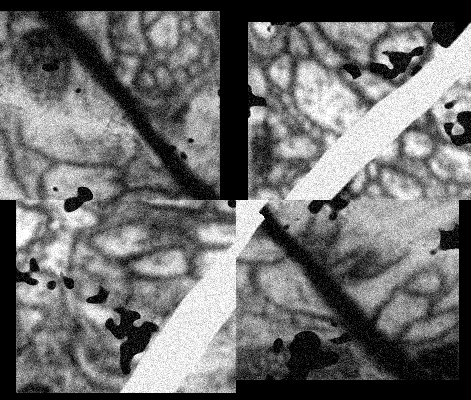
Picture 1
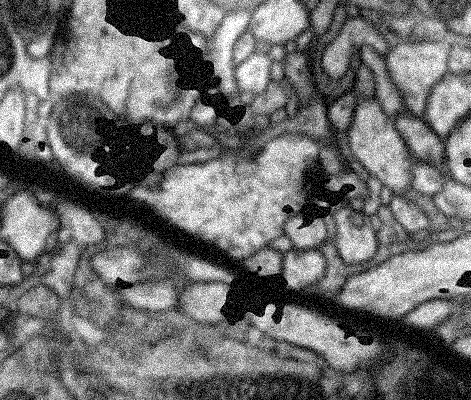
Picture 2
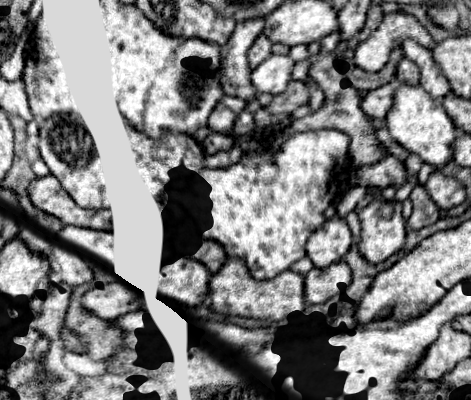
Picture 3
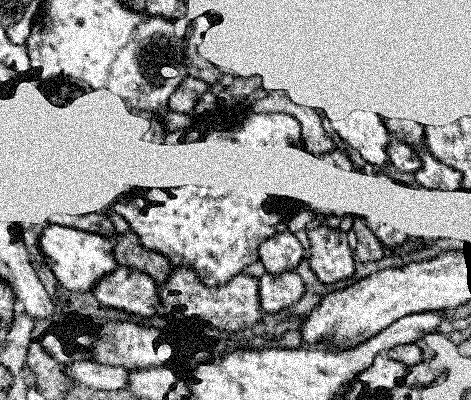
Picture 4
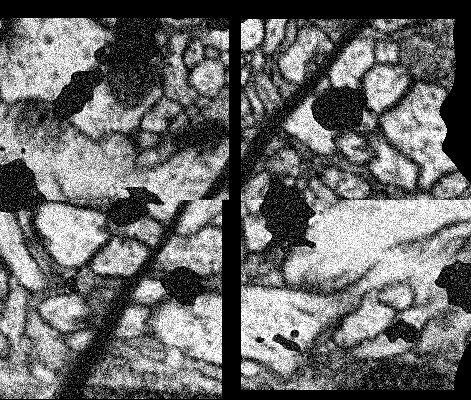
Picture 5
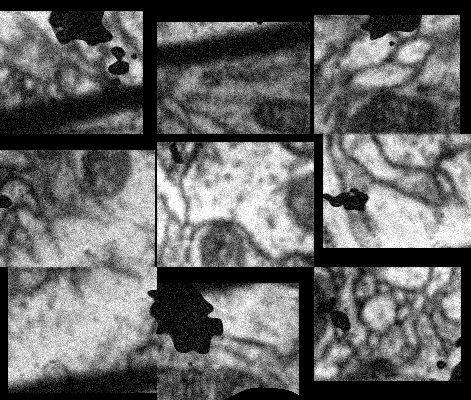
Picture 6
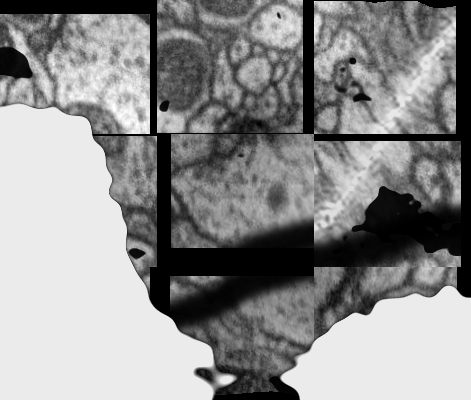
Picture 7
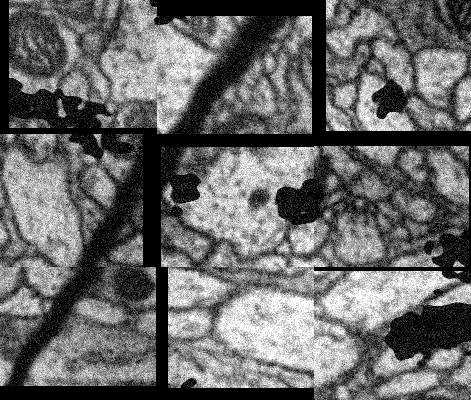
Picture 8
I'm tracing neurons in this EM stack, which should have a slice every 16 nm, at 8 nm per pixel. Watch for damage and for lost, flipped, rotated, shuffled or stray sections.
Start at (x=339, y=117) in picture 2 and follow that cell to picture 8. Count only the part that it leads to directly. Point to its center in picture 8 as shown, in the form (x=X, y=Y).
(x=345, y=96)

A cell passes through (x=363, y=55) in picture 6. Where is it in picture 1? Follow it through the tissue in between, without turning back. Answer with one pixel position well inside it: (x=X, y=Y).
(x=404, y=310)

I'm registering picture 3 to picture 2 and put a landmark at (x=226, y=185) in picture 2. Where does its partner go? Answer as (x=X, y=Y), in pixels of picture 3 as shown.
(x=251, y=194)

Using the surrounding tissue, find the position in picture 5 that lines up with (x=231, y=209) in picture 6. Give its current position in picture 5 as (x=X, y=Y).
(x=47, y=87)

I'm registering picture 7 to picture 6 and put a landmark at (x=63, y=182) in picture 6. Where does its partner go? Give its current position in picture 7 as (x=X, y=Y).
(x=395, y=36)

